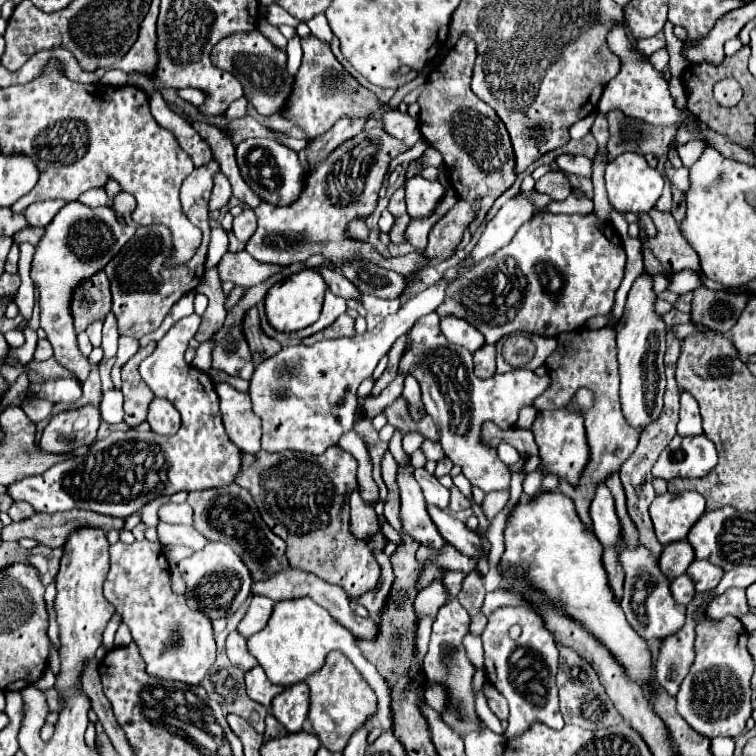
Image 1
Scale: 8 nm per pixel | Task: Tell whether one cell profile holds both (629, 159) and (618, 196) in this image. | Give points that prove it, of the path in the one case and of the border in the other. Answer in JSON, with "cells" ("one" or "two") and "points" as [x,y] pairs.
{"cells":"one","points":[[625,177]]}

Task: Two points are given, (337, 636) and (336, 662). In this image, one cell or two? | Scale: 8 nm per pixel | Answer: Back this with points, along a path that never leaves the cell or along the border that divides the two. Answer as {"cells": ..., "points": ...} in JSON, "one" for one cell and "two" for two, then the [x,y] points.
{"cells":"two","points":[[305,681],[311,674],[315,674],[325,665],[325,660],[332,651],[339,651],[353,662],[355,668],[370,684]]}

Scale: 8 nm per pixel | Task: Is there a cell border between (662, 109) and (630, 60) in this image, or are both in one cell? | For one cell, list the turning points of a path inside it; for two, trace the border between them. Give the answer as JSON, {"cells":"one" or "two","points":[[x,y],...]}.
{"cells":"one","points":[[655,86],[642,77]]}

